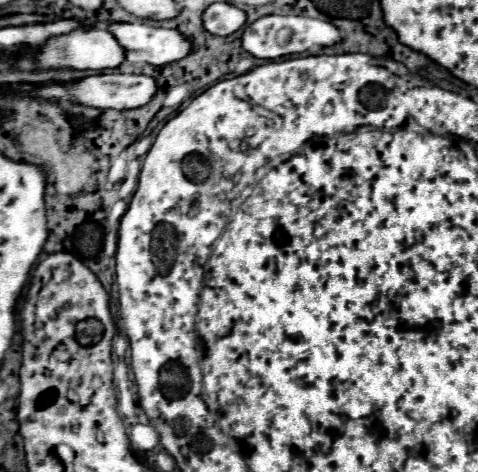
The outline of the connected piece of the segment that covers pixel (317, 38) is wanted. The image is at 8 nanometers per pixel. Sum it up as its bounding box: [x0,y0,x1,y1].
[242,14,342,60]

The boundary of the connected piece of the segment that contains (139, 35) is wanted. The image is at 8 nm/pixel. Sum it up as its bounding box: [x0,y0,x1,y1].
[108,22,192,66]

